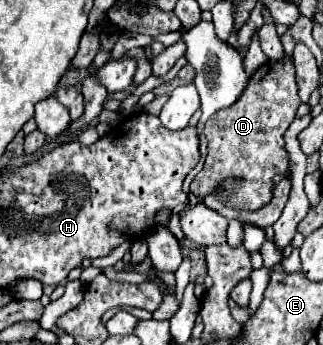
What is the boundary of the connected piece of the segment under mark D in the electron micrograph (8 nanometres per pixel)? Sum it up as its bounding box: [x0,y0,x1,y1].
[190,58,300,210]

